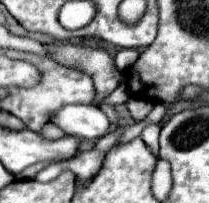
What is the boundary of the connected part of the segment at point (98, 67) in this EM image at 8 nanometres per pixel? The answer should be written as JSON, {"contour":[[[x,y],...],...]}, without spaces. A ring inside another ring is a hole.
{"contour":[[[57,44],[57,46],[47,46],[47,50],[53,52],[53,60],[57,60],[59,64],[65,64],[65,66],[71,66],[71,68],[77,68],[77,70],[83,70],[83,72],[89,72],[89,76],[93,78],[95,82],[95,90],[97,90],[97,96],[95,96],[94,104],[98,105],[103,102],[105,96],[111,94],[111,90],[115,90],[121,82],[123,82],[123,72],[119,72],[115,68],[115,62],[111,58],[109,52],[105,50],[93,50],[93,48],[83,48],[83,46],[73,46],[73,44]]]}

